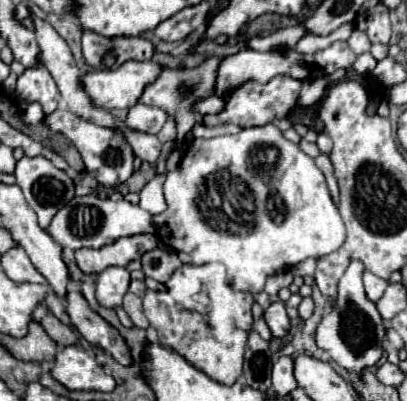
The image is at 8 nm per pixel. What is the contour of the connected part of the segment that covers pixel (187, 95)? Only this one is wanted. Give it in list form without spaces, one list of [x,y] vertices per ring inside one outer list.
[[[208,58],[206,62],[202,62],[196,68],[180,68],[180,70],[172,70],[172,68],[164,68],[162,74],[150,84],[146,86],[146,90],[142,92],[140,102],[142,104],[150,104],[150,106],[158,106],[162,110],[166,110],[170,116],[176,118],[176,126],[178,126],[178,138],[176,138],[176,156],[172,154],[168,162],[176,162],[178,160],[178,148],[182,144],[182,138],[190,132],[190,128],[194,126],[194,112],[192,112],[192,104],[198,102],[200,98],[206,98],[214,92],[214,84],[216,84],[216,68],[218,68],[220,58]]]

